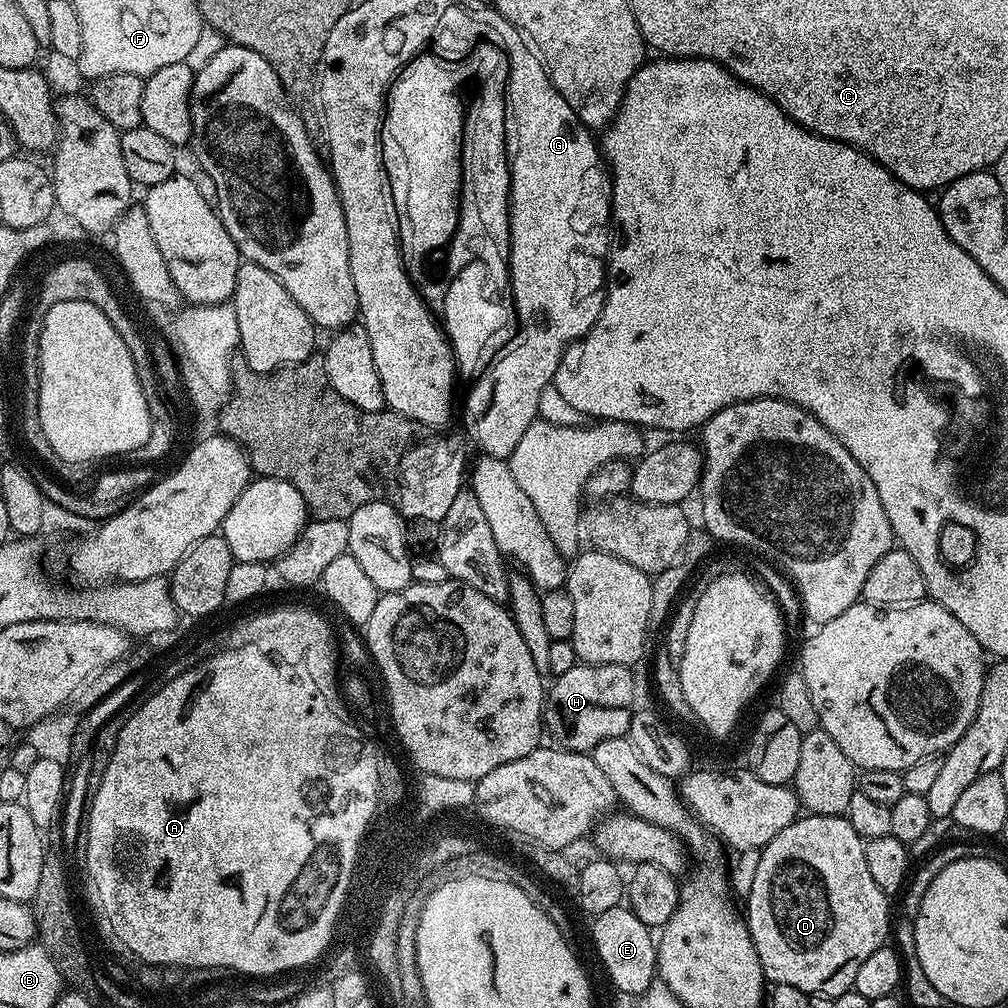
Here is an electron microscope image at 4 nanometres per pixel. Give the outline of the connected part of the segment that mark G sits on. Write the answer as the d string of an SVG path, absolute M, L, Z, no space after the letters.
M531 47L511 48L507 49L508 53L508 82L504 90L504 123L502 125L502 135L504 137L504 150L508 162L508 263L510 265L510 283L512 285L512 294L514 297L514 307L521 317L524 316L528 320L544 320L541 324L528 324L524 329L521 327L515 333L514 342L507 345L501 345L502 351L508 354L508 362L502 362L498 368L491 363L476 381L468 388L468 393L464 396L464 420L472 427L470 429L471 439L481 449L483 455L493 456L496 459L507 461L508 457L514 454L514 446L518 446L522 434L526 434L528 427L537 420L542 419L556 426L574 426L581 427L586 418L580 411L574 409L570 402L566 402L566 398L562 398L556 386L553 384L556 378L556 371L560 365L562 354L568 346L575 340L581 340L589 330L594 326L594 322L598 322L598 318L602 314L602 306L604 305L604 292L602 289L606 284L606 261L610 251L610 236L604 231L609 231L610 217L612 215L612 181L610 179L609 169L606 167L605 161L602 159L601 149L592 141L593 133L581 120L574 114L574 110L570 110L570 102L566 102L566 98L562 94L558 94L558 90L552 85L552 80L548 77L548 69L544 67L543 60Z

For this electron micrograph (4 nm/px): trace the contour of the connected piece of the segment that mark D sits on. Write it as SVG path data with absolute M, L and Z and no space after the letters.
M811 814L801 815L782 834L770 841L760 853L758 871L754 873L754 886L750 886L750 894L746 898L748 912L746 919L750 938L754 942L754 950L758 950L758 962L762 962L765 981L772 984L785 984L786 986L798 986L798 990L808 993L809 996L831 996L833 998L853 991L852 983L854 978L858 978L858 969L874 950L885 947L887 938L890 936L890 920L888 924L888 904L889 897L878 890L878 885L874 882L874 877L870 875L870 870L866 866L866 854L864 853L865 841L856 833L854 826L843 816L814 816Z

